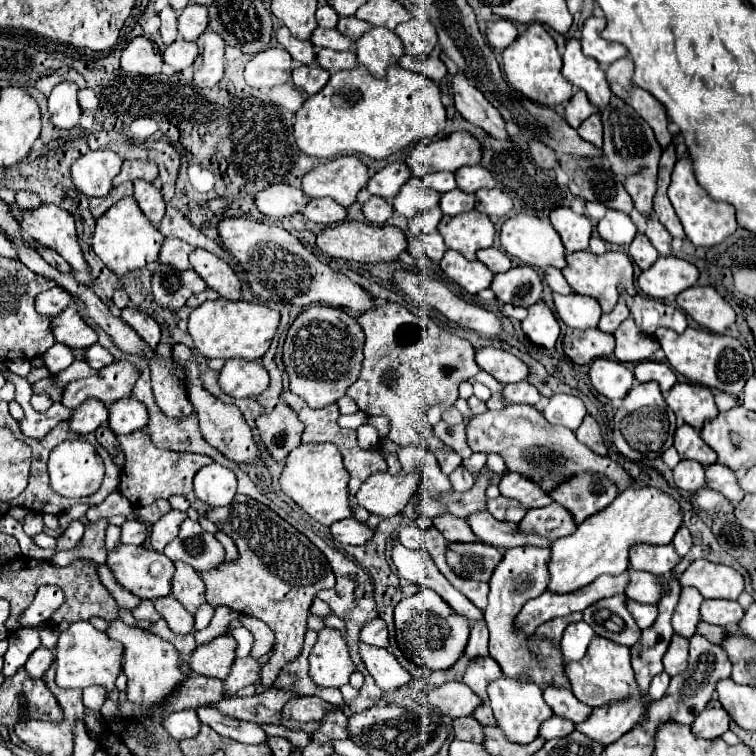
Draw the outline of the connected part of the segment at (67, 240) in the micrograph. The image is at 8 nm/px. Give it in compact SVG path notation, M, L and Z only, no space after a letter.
M44 203L28 211L14 209L12 215L16 217L26 235L34 237L46 247L52 247L72 265L74 271L90 271L78 245L74 217L66 209L54 203Z

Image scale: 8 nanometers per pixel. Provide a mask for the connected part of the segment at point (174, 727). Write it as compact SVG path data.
M184 709L184 711L178 711L178 713L170 713L168 717L164 717L162 725L166 727L166 731L182 741L182 739L190 739L192 735L198 735L200 731L200 719L196 715L194 709Z

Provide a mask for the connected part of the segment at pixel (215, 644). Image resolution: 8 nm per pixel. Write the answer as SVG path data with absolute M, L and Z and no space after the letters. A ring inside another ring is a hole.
M222 635L208 645L197 647L188 665L191 671L198 675L226 679L234 659L236 659L236 639L230 635Z

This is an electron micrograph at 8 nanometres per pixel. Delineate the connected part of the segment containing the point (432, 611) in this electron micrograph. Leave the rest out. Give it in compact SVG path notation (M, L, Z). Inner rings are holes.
M420 587L420 591L412 597L406 597L398 603L398 607L394 609L394 619L398 647L404 651L408 659L422 657L430 669L450 669L458 661L468 643L468 619L452 611L452 607L448 607L448 603L440 595L424 587Z

